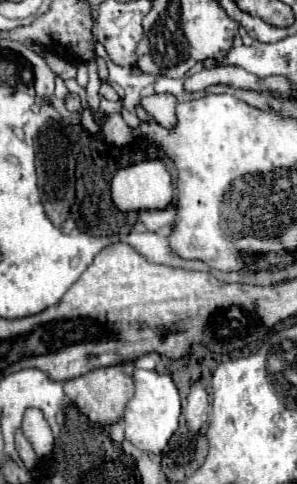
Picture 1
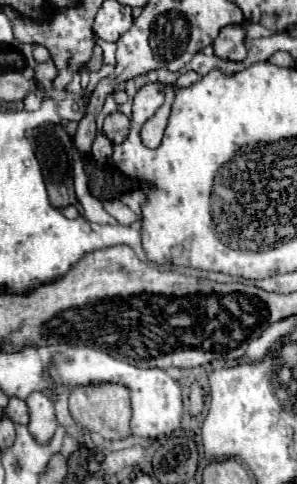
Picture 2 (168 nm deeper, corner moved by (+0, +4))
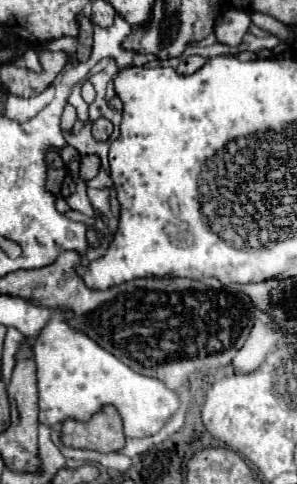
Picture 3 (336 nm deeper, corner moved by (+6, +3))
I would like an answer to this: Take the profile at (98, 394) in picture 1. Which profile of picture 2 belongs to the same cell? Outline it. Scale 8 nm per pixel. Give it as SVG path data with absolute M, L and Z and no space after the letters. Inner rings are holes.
M111 381L75 385L69 391L69 411L83 429L91 433L99 433L105 439L123 439L131 435L129 429L131 403L129 403L129 389L125 385L111 383Z

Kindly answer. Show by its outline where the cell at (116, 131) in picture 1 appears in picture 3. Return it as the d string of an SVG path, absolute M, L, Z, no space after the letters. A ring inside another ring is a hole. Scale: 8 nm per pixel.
M99 118L99 120L95 120L93 122L93 138L95 140L109 140L109 136L111 136L111 132L113 132L113 124L107 120L107 118Z

